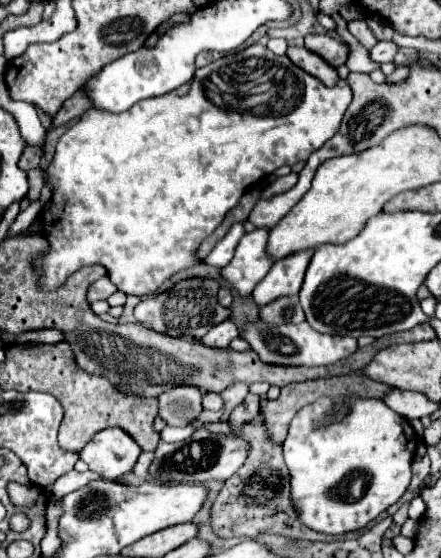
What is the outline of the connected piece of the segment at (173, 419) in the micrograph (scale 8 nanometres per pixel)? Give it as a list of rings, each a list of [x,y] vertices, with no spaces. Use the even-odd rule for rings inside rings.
[[[176,386],[160,394],[160,418],[168,426],[186,426],[202,412],[200,390],[194,386]]]

